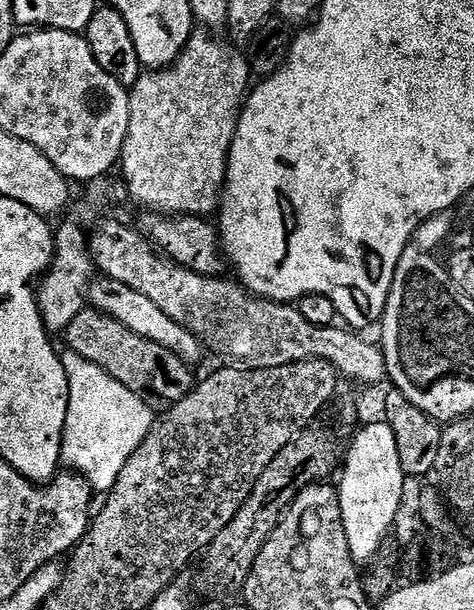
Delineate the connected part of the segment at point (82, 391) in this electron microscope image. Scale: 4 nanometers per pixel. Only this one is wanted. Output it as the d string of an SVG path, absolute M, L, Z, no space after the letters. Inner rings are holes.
M71 352L63 355L64 367L70 380L70 408L66 416L64 429L64 447L60 453L63 465L79 472L86 479L93 491L110 492L124 470L124 466L132 459L137 443L116 434L112 442L108 439L107 430L124 430L128 426L128 413L138 398L137 391L127 386L118 385L115 378L95 362L89 362L80 354ZM112 389L116 389L116 398L120 403L115 406L108 402Z

